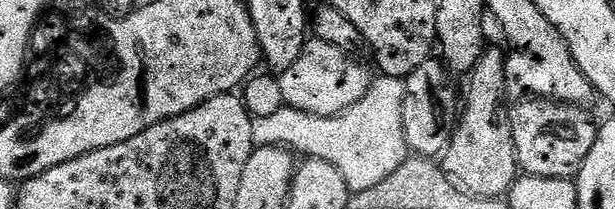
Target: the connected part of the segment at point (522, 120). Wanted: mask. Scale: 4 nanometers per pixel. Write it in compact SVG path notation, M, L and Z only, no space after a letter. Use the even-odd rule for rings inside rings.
M527 98L517 101L510 108L510 125L519 169L536 178L569 180L577 176L599 130L599 125L590 121L586 111L585 107L559 104L557 100Z

